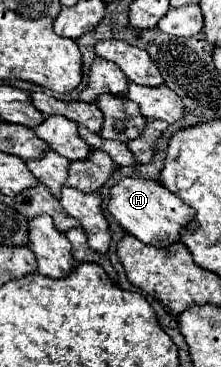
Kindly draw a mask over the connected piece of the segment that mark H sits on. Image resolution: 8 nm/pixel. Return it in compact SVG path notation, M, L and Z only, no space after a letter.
M123 177L115 185L111 185L111 195L107 203L107 211L121 223L121 227L141 239L143 243L161 243L171 245L179 241L179 231L191 217L195 215L193 209L175 197L175 193L167 191L165 185L141 177Z

